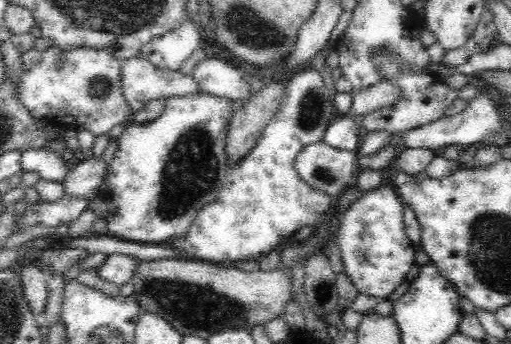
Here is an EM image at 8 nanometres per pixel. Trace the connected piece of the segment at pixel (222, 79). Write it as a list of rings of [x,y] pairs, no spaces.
[[[209,56],[197,62],[191,70],[191,80],[199,92],[213,94],[217,98],[247,100],[251,96],[251,86],[243,78],[241,70],[217,56]]]

